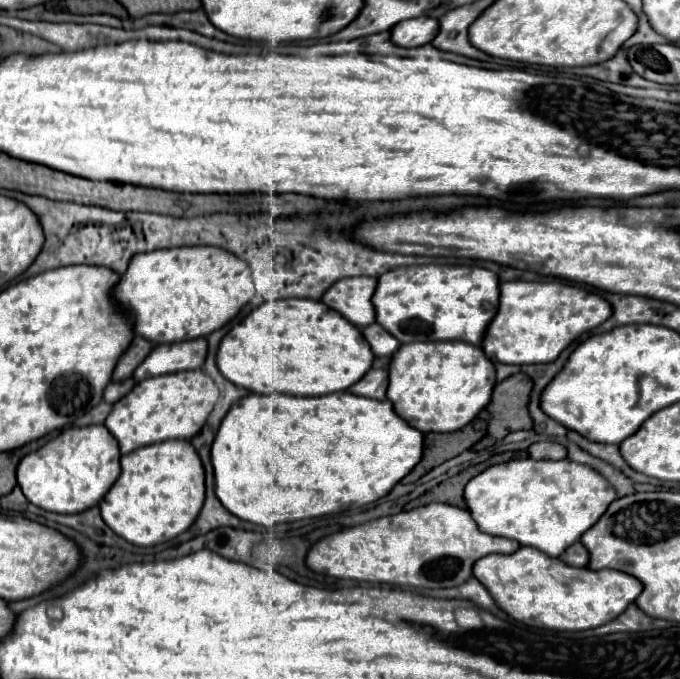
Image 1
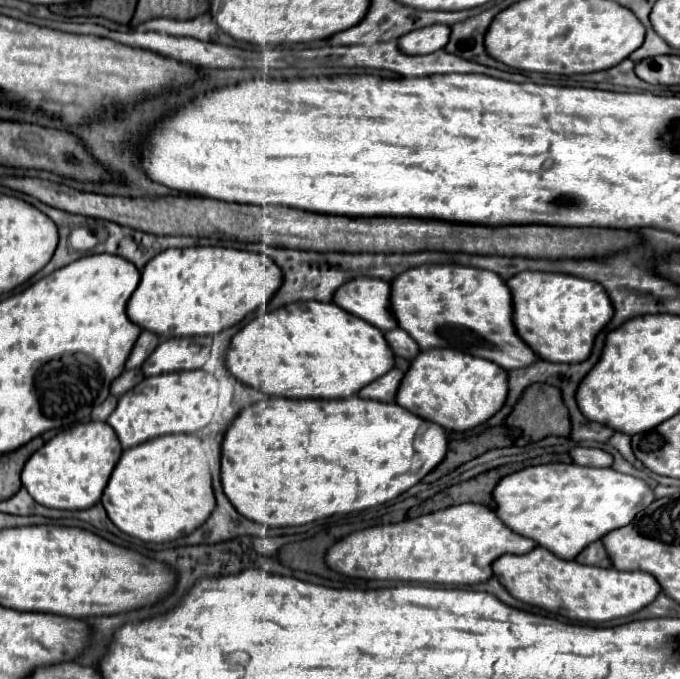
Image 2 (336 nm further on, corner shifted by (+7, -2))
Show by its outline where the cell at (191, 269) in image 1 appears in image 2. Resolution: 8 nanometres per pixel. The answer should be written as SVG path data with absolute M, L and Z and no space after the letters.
M221 246L169 248L147 262L141 282L127 302L127 316L143 330L165 338L217 334L273 298L281 282L281 268L259 252Z

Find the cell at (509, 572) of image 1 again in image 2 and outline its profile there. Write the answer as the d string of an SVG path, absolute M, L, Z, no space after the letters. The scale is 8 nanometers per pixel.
M541 546L521 556L501 556L493 562L493 572L517 600L579 622L609 622L625 618L651 604L661 592L653 574L585 566L575 560L561 560Z

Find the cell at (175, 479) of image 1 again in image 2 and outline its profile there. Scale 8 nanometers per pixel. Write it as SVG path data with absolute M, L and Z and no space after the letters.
M169 434L155 440L127 448L117 462L111 480L103 492L101 504L107 510L109 520L125 534L135 536L145 542L169 542L197 530L213 512L215 496L211 486L211 470L207 462L207 452L203 450L203 440L195 434Z

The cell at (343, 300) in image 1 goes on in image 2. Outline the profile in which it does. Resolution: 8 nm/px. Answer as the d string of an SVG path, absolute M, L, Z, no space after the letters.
M355 278L337 290L335 304L345 312L365 318L383 332L395 330L397 320L391 310L391 284L379 278Z

